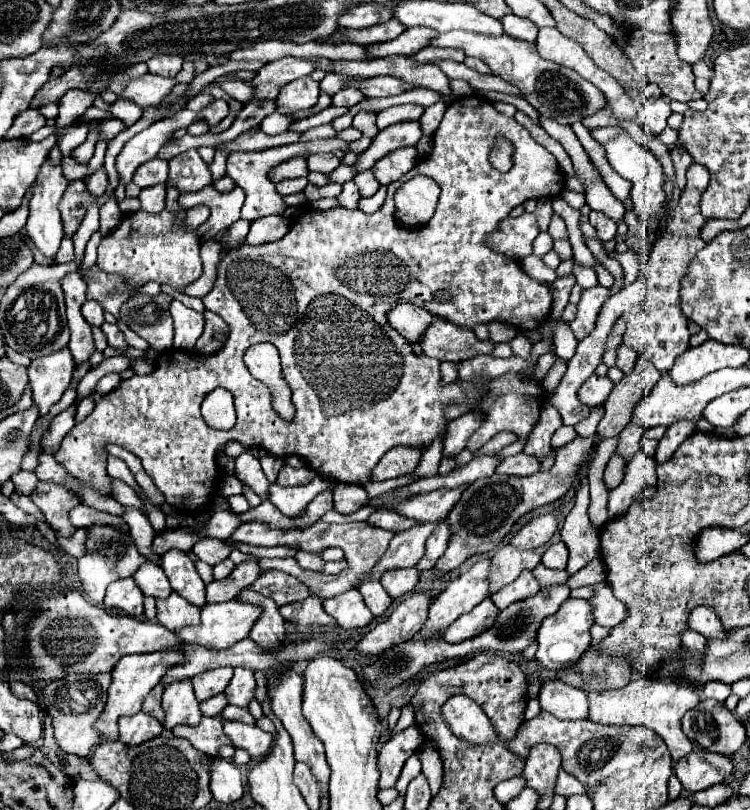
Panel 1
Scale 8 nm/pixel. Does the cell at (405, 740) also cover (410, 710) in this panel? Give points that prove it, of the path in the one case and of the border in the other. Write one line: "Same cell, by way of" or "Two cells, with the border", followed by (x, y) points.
Two cells, with the border (389, 736), (398, 734), (400, 731), (405, 731), (408, 727), (410, 727), (410, 725), (416, 724)

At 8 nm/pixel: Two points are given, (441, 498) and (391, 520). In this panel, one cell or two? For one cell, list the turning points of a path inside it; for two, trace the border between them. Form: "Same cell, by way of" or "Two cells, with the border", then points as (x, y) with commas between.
Two cells, with the border (386, 507), (389, 510), (397, 511), (398, 513), (400, 513), (400, 515), (404, 515), (404, 517), (409, 517), (410, 519), (417, 519), (421, 522)

